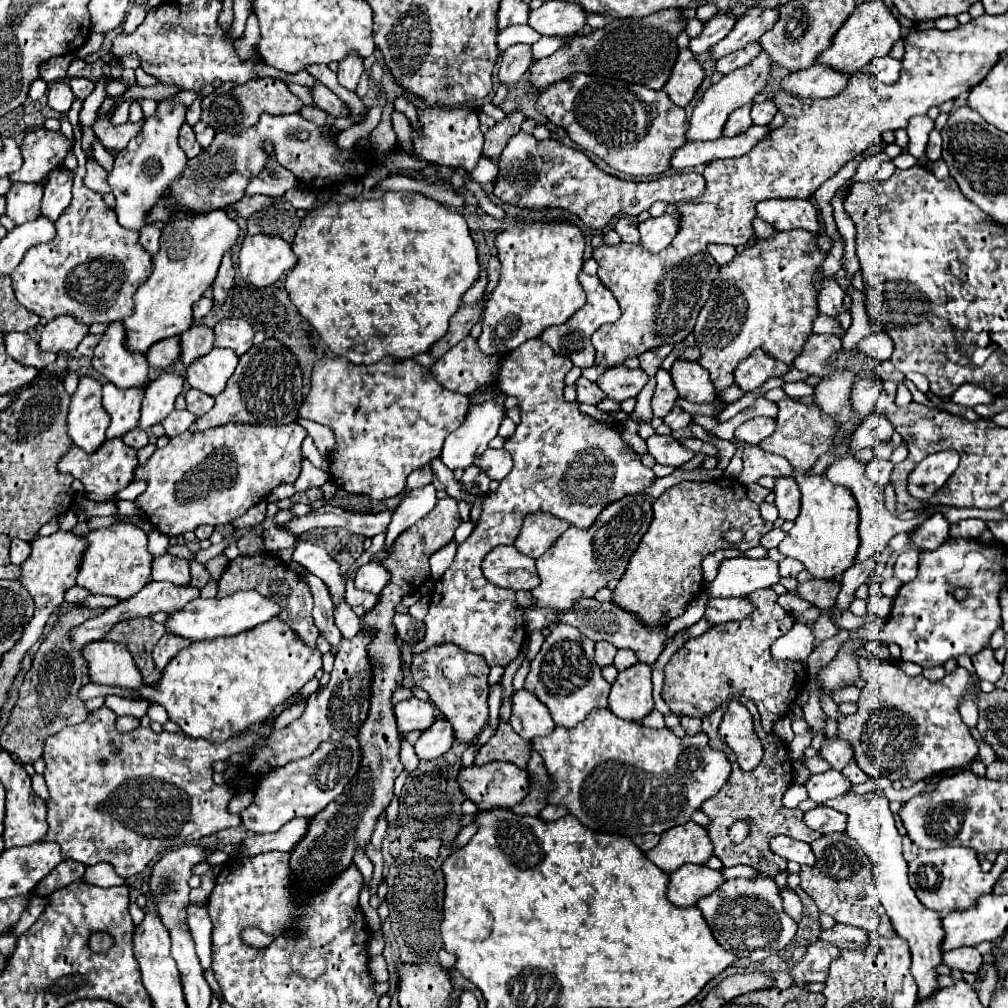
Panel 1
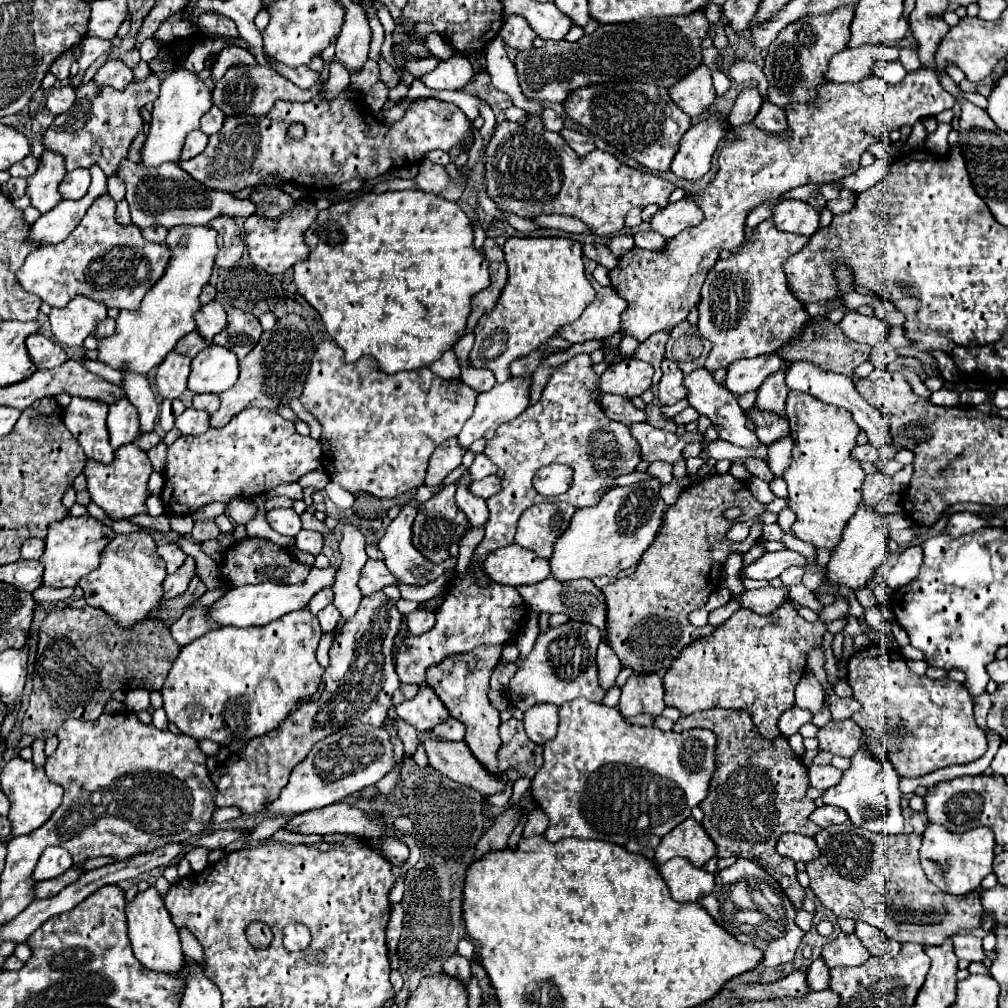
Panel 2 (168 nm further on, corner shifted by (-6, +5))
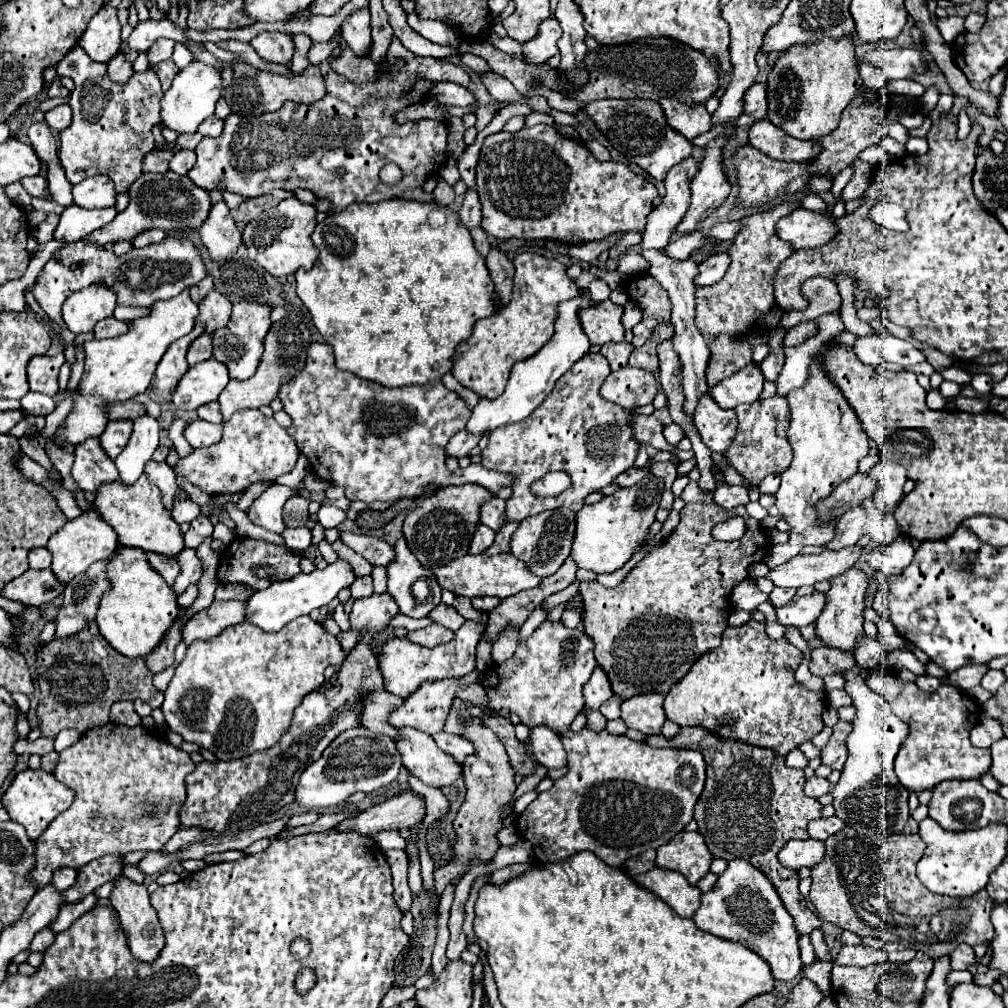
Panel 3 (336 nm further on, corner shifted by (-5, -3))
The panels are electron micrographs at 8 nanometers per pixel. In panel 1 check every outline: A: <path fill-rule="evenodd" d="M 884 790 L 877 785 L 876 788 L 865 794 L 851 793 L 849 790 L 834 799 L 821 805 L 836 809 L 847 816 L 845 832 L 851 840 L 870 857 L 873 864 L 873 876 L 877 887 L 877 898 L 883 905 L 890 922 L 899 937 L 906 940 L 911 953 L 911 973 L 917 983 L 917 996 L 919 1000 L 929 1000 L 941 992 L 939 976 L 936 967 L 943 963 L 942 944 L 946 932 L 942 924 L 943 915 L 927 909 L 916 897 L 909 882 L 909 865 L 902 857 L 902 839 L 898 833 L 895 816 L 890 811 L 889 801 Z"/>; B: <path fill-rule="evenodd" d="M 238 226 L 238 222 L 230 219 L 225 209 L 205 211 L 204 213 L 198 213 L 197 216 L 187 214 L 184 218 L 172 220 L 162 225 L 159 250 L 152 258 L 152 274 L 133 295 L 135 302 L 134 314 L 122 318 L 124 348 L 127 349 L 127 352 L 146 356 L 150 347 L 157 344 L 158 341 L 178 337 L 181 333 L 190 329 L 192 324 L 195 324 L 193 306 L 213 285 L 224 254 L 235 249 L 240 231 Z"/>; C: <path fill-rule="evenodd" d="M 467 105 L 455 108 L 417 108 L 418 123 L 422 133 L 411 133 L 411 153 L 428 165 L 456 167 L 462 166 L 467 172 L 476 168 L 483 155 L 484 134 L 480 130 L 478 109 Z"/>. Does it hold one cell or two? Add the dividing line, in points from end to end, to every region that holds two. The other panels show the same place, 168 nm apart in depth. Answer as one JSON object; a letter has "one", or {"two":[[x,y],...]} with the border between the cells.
{"A":"one","B":"one","C":"one"}

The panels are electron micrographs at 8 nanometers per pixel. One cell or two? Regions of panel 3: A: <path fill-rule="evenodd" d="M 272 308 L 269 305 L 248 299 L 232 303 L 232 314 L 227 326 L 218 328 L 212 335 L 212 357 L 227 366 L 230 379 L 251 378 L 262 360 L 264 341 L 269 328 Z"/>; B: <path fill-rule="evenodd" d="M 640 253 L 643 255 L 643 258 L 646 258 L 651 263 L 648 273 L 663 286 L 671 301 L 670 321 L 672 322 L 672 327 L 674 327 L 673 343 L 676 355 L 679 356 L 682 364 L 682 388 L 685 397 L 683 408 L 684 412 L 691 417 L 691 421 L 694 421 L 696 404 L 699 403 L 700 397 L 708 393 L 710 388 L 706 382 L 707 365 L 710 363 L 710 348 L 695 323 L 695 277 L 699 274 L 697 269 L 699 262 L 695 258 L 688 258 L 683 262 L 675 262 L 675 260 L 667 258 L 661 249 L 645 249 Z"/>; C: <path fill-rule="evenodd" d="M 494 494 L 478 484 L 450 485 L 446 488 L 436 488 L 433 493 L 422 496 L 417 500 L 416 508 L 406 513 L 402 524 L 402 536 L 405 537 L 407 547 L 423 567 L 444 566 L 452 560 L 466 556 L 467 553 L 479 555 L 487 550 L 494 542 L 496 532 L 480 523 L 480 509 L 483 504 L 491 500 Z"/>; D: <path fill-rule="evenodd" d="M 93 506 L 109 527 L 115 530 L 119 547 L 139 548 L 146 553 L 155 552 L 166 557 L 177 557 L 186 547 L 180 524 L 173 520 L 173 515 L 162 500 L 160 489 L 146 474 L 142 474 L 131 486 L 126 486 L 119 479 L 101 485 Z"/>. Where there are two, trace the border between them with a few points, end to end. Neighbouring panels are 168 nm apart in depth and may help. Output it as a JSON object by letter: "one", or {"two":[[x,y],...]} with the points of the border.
{"A":"one","B":"one","C":{"two":[[480,523],[471,538],[468,552]]},"D":"one"}

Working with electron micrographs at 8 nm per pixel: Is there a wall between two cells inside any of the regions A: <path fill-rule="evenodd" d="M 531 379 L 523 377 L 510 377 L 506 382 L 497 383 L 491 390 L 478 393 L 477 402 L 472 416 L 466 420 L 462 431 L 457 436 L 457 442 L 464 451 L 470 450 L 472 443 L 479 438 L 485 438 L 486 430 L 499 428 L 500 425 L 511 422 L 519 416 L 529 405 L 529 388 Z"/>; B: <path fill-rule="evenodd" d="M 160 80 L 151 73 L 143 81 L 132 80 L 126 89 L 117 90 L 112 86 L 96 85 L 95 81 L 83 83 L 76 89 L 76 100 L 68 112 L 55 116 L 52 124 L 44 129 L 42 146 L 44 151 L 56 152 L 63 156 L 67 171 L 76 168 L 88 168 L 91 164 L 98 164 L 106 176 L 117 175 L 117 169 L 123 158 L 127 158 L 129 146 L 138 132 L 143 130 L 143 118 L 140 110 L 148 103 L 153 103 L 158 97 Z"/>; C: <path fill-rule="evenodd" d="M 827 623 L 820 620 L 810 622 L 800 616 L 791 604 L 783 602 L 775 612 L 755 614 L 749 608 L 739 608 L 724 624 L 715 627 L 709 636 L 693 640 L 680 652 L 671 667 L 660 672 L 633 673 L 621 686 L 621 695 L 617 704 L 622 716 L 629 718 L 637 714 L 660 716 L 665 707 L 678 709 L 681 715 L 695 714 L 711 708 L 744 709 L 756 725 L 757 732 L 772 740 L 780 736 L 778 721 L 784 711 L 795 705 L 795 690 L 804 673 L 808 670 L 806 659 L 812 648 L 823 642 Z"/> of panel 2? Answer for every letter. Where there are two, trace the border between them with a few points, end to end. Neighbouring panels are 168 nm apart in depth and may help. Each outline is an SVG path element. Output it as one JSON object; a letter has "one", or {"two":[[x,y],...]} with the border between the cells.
{"A":"one","B":"one","C":{"two":[[662,674],[661,678],[664,688],[662,699],[665,706]]}}

